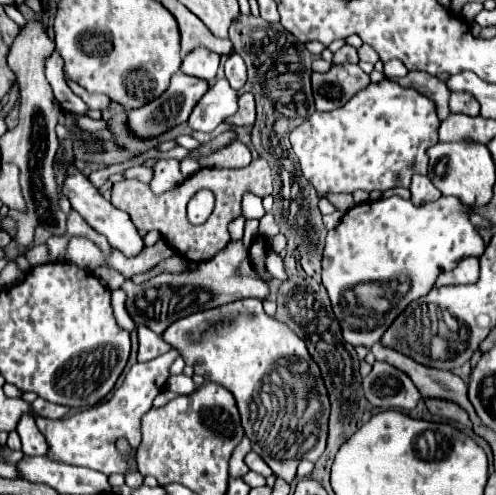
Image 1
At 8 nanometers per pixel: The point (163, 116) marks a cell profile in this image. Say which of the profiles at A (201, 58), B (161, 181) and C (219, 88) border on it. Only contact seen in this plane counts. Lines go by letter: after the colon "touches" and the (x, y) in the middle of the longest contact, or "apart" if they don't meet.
A: touches (194, 76)
B: apart
C: touches (197, 101)

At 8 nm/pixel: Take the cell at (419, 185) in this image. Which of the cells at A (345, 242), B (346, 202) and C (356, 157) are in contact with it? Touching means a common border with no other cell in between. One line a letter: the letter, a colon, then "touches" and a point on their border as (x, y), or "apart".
A: touches (425, 201)
B: apart
C: touches (413, 175)

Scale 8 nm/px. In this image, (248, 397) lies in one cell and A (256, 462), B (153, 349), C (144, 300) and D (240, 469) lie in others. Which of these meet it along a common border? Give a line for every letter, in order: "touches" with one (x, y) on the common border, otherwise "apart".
A: touches (263, 459)
B: touches (166, 342)
C: touches (210, 308)
D: touches (249, 440)

